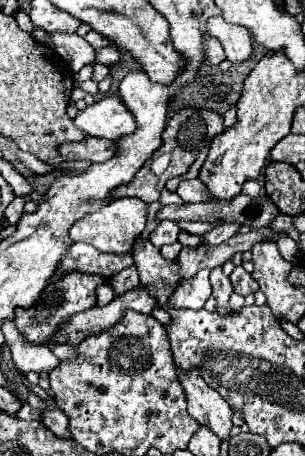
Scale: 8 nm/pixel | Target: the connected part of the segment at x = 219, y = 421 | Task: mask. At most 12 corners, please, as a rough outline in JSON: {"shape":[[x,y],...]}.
{"shape":[[178,368],[188,414],[228,438],[230,404],[198,368]]}

